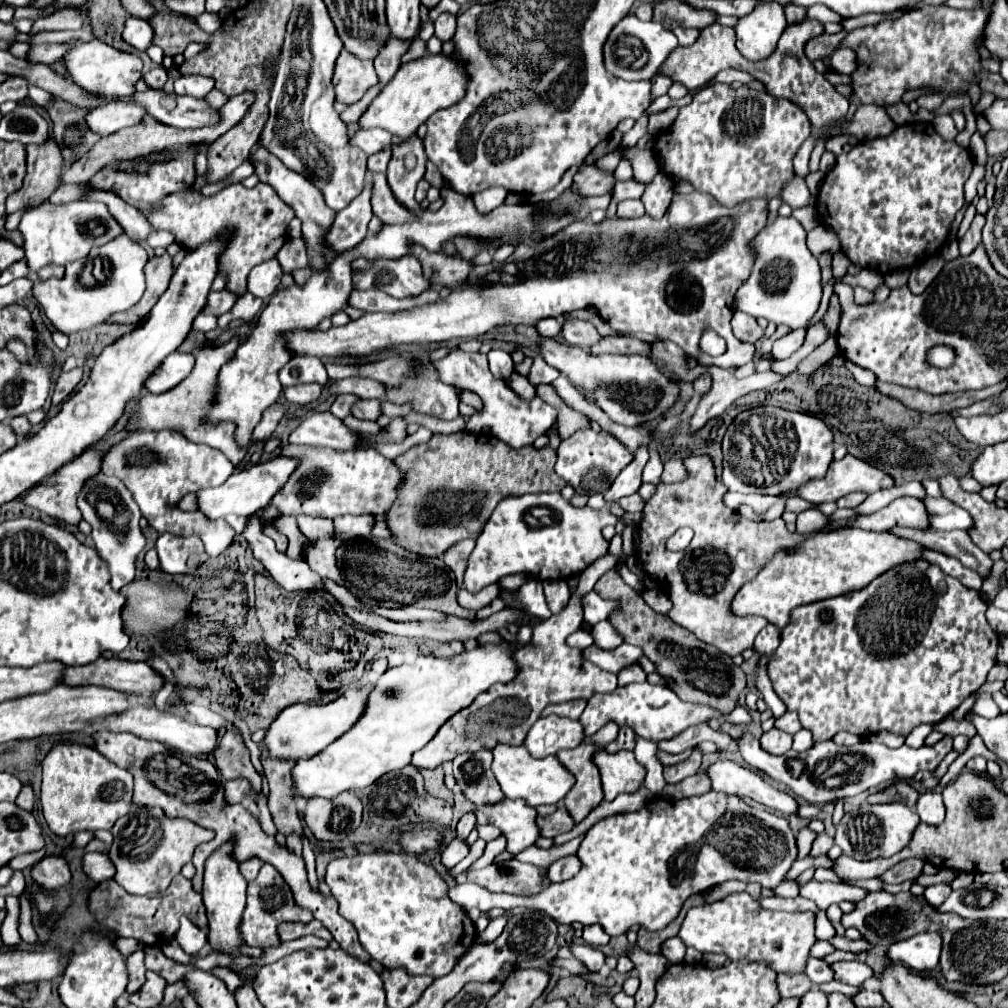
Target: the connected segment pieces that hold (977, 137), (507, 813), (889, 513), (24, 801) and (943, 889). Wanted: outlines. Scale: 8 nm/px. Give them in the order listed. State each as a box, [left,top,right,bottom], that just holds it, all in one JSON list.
[[969,132,988,165],[466,799,540,855],[846,497,928,531],[14,785,34,811],[922,883,950,905]]

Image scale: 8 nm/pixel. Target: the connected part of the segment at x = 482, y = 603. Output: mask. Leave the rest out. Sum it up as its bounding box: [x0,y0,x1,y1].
[458,585,500,611]

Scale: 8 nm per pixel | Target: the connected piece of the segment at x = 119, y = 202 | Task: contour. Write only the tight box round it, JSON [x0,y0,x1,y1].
[84,191,152,243]

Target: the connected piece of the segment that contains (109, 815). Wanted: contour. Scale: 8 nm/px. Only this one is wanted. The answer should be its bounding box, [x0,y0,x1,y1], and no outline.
[40,743,132,837]

